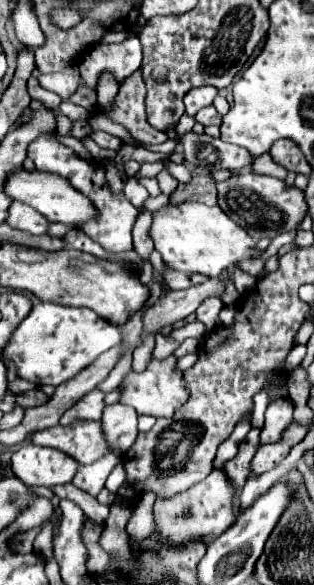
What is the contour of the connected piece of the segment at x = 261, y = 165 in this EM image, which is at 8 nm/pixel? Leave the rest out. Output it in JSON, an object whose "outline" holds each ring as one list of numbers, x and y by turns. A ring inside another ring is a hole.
{"outline":[[267,153,259,155,259,157,253,157,251,161,251,169,255,173,265,173,265,175,275,175,279,179,285,179,287,177,287,169,285,167,279,167,279,163,273,161,273,157]]}

